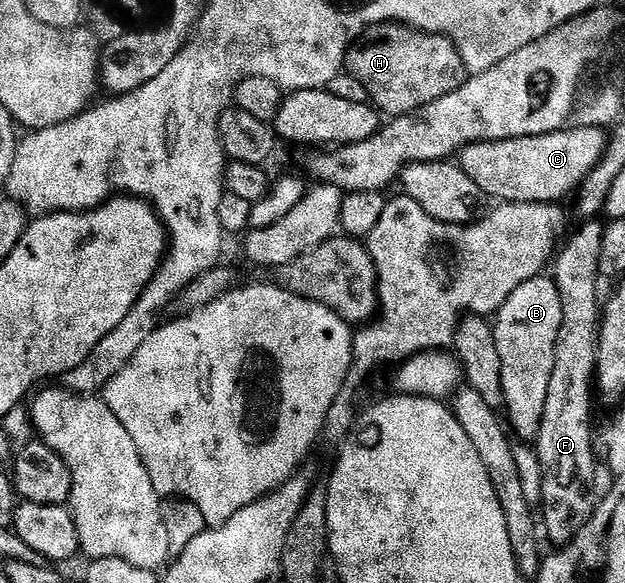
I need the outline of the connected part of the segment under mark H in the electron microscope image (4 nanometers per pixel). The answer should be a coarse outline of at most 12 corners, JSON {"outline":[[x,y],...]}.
{"outline":[[369,27],[347,73],[385,116],[455,92],[463,56],[442,34]]}

